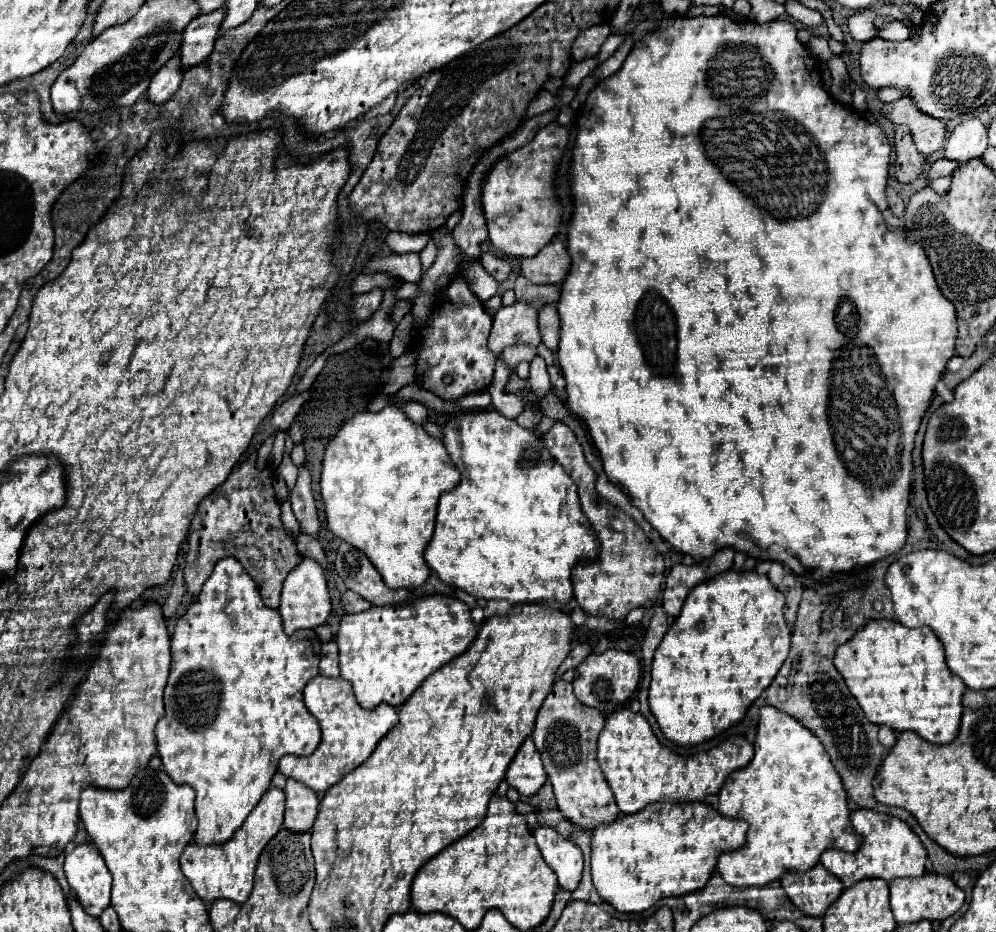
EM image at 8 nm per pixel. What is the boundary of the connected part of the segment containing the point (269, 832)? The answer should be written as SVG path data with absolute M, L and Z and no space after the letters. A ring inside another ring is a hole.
M269 788L255 810L247 816L245 824L235 832L235 836L221 846L199 846L189 844L181 856L181 870L185 878L191 882L193 890L207 904L223 898L231 902L245 902L253 888L253 874L259 860L259 854L267 846L267 842L281 830L285 814L285 792L279 788Z

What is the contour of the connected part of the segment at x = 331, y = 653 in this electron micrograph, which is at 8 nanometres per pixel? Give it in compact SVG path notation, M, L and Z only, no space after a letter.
M329 640L323 644L319 670L323 676L331 676L331 678L339 676L339 648L337 648L335 640Z

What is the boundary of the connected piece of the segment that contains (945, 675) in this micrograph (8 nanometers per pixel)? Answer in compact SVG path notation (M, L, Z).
M871 620L851 642L835 654L835 668L847 682L869 722L889 726L895 732L911 730L931 744L955 740L961 714L965 682L949 672L943 644L931 628L905 628L893 620Z

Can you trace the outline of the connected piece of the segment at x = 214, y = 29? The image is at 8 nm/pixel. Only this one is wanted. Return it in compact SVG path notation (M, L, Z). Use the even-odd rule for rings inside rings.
M219 8L209 14L201 14L187 26L183 34L183 44L179 50L183 68L201 64L213 52L223 18L225 18L225 8Z

